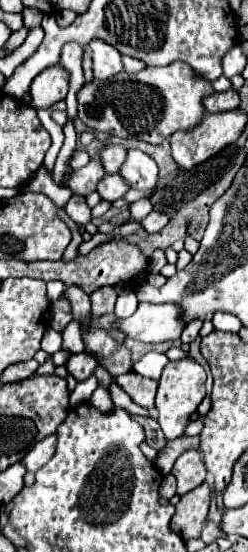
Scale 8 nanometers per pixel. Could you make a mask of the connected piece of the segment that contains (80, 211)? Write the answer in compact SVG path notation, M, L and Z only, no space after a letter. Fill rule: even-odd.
M72 195L70 201L66 203L64 211L66 211L66 215L70 215L70 219L72 219L74 223L78 223L78 225L90 221L90 207L86 205L86 199L84 199L84 197Z

